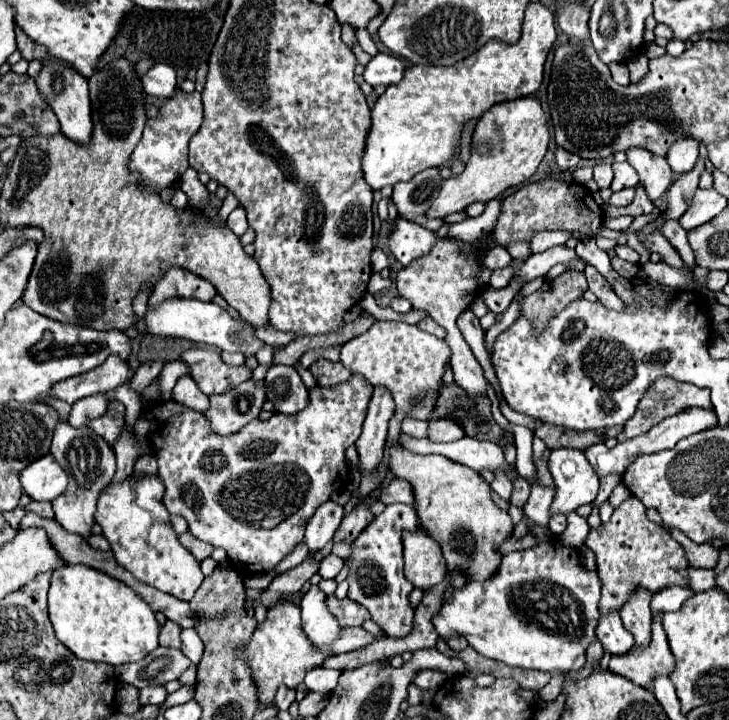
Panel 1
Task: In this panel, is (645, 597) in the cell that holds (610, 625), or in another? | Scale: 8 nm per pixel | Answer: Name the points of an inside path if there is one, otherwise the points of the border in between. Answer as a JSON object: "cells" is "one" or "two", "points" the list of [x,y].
{"cells":"two","points":[[619,613],[621,615],[621,620],[623,621],[623,626],[632,634],[632,639],[634,639],[634,647]]}

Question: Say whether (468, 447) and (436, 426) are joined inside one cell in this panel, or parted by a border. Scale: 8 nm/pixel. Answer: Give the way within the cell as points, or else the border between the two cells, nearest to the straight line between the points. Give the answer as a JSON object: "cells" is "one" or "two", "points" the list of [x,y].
{"cells":"two","points":[[428,438],[433,442],[449,443],[456,442],[457,440],[466,437]]}

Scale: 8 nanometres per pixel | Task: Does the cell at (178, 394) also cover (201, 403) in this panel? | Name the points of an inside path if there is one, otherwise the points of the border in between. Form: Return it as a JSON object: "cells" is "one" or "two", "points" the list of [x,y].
{"cells":"one","points":[[188,397]]}

